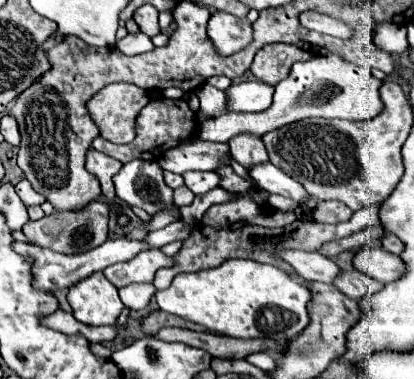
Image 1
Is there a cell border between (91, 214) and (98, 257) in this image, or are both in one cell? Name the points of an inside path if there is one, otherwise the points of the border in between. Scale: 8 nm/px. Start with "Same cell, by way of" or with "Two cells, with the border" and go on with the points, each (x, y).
Two cells, with the border (32, 244), (41, 248), (50, 248), (52, 251), (62, 252), (63, 254), (82, 254), (97, 248), (97, 246), (101, 246), (111, 236)

